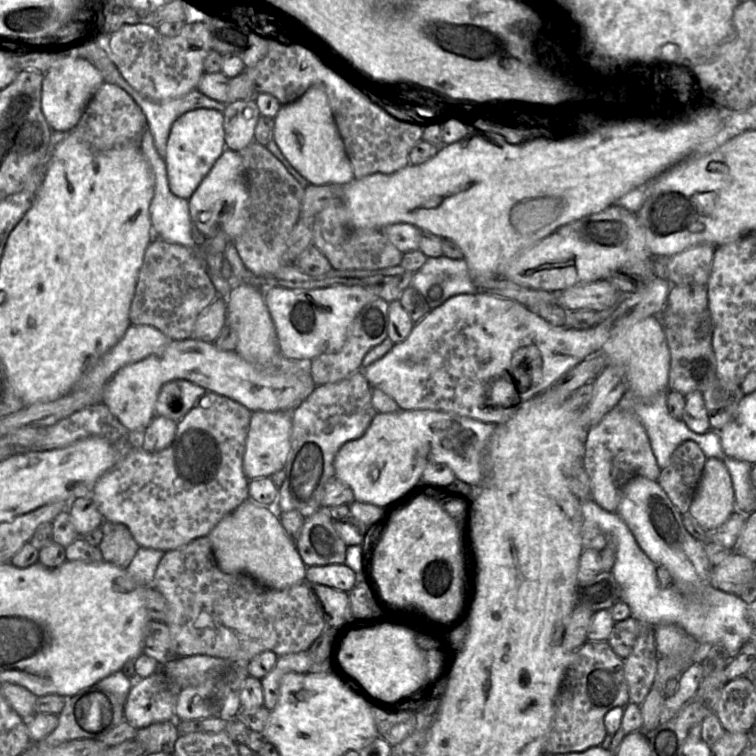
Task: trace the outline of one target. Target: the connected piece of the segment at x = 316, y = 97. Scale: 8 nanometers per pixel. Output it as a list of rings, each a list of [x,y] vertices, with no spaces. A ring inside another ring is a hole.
[[[312,85],[300,98],[281,106],[274,117],[273,139],[289,163],[310,184],[346,185],[355,179],[323,85]]]

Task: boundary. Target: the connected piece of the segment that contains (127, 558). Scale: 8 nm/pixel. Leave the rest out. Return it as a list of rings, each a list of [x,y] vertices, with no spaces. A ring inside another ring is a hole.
[[[104,520],[103,538],[99,544],[103,561],[127,569],[136,555],[139,545],[130,530],[123,524]]]

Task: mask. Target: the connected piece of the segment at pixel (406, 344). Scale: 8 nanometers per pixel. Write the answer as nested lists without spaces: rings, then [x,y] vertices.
[[[656,277],[646,288],[639,290],[635,293],[630,294],[619,304],[616,309],[613,311],[611,316],[606,319],[601,324],[598,324],[592,328],[586,330],[577,330],[572,329],[566,326],[557,327],[549,324],[545,319],[539,316],[536,312],[528,309],[522,304],[519,304],[517,301],[494,295],[488,292],[479,291],[474,295],[456,295],[449,298],[445,303],[440,305],[439,307],[432,309],[429,314],[420,322],[416,323],[410,333],[410,335],[401,343],[395,344],[394,347],[380,360],[374,362],[368,367],[361,368],[364,376],[367,381],[371,385],[372,388],[378,388],[392,397],[396,403],[399,405],[401,410],[436,410],[436,411],[444,411],[444,412],[452,412],[461,416],[470,417],[481,422],[492,423],[492,424],[502,424],[511,419],[515,413],[517,412],[520,405],[515,405],[511,407],[496,407],[492,405],[488,405],[488,388],[492,381],[502,376],[510,376],[516,380],[514,376],[510,373],[509,364],[513,364],[516,359],[519,360],[521,367],[523,367],[523,379],[520,378],[519,387],[517,385],[519,391],[519,400],[521,403],[530,400],[534,396],[544,392],[547,390],[553,383],[555,383],[563,374],[568,372],[574,366],[589,358],[594,354],[600,354],[603,345],[609,339],[612,330],[617,325],[631,325],[637,321],[643,320],[652,315],[659,315],[662,310],[665,308],[666,300],[671,290],[671,283],[665,279],[660,277]]]

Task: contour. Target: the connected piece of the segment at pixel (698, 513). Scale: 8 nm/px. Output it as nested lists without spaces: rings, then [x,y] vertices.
[[[707,458],[696,493],[690,505],[690,514],[706,531],[709,531],[722,525],[735,511],[732,480],[725,463],[718,458]]]

